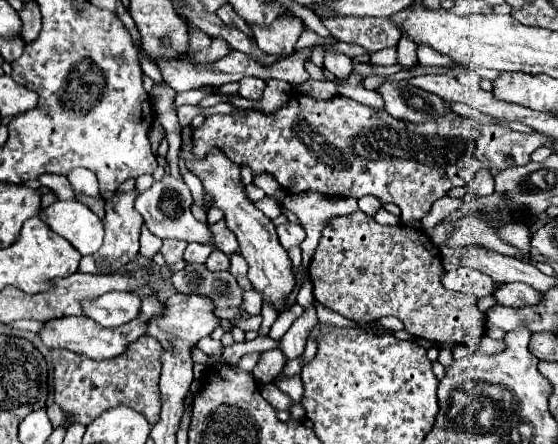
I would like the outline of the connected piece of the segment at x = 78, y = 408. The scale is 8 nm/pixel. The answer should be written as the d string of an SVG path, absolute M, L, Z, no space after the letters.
M146 335L134 341L122 355L114 359L94 361L86 355L72 353L68 349L52 349L54 361L54 401L74 417L76 423L88 425L102 411L118 405L126 405L142 413L150 425L160 419L162 401L158 397L158 377L160 377L160 355L162 345L154 337Z

